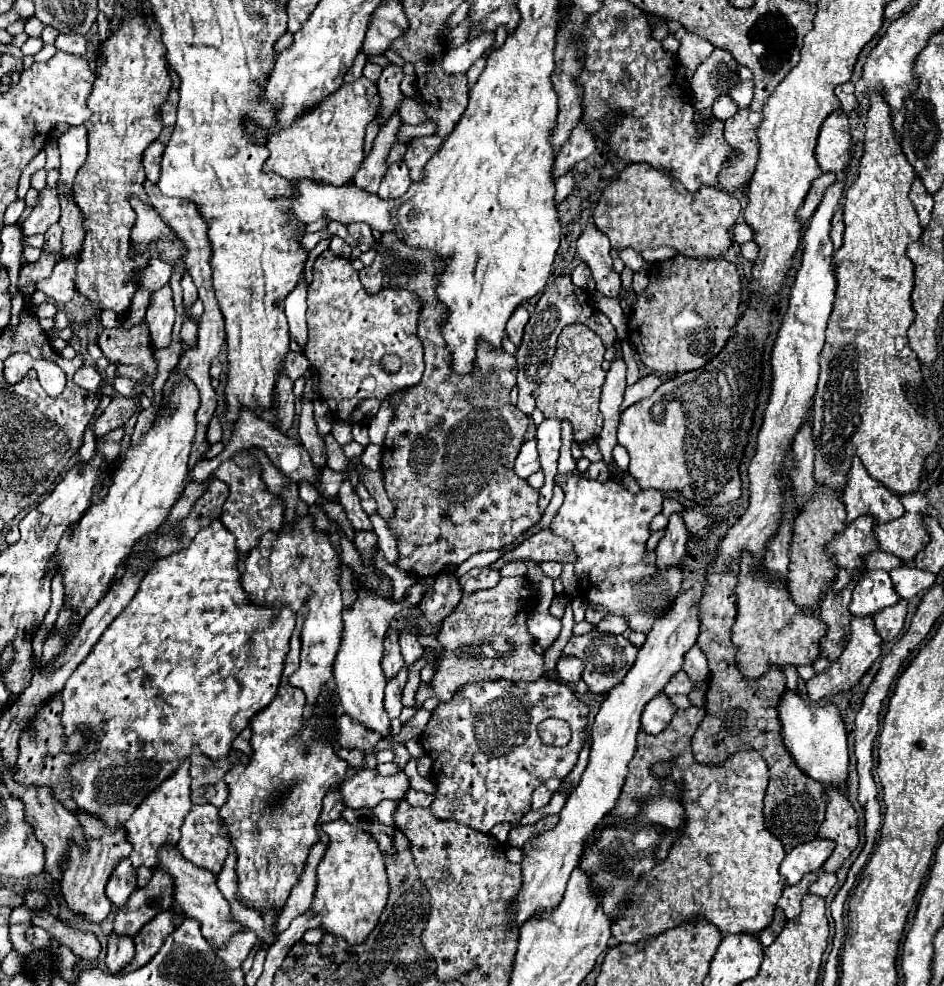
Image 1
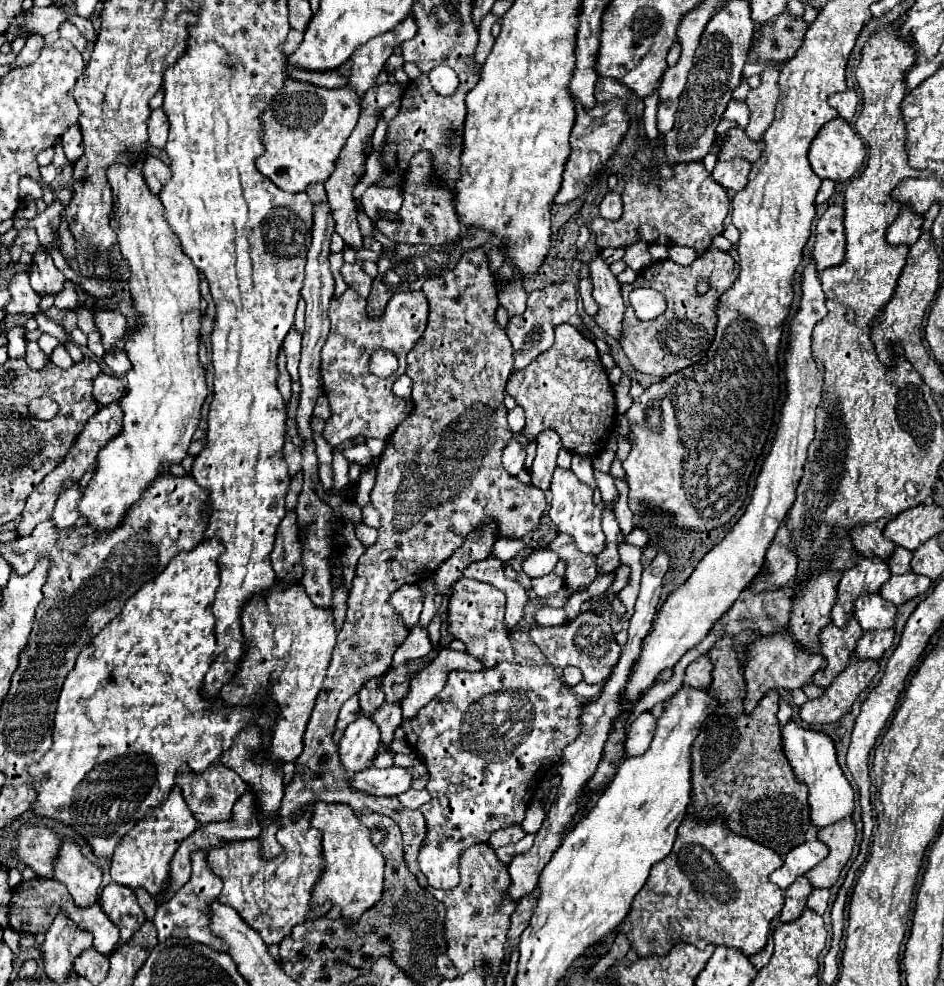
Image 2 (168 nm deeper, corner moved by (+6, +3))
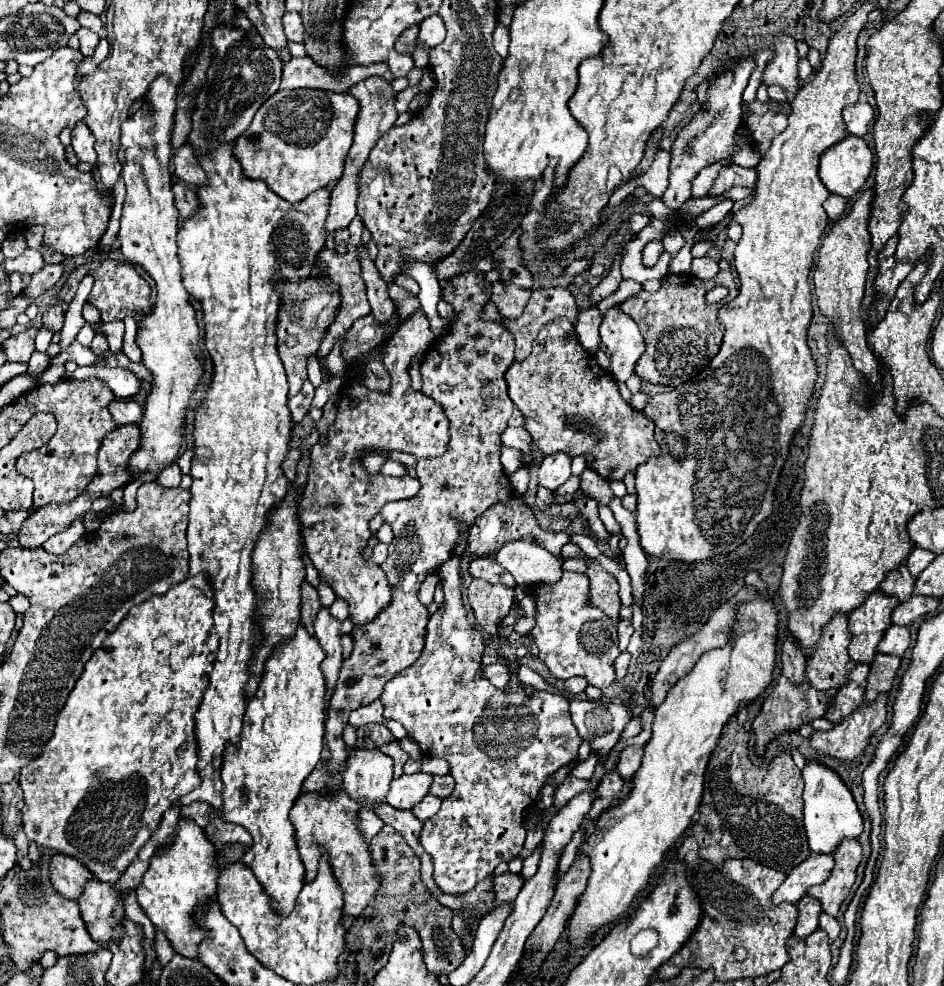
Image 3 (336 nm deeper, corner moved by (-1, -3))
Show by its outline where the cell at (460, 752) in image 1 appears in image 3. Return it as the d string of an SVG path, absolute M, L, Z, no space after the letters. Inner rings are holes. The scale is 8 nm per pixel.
M452 556L440 566L438 576L444 580L444 602L436 614L430 616L426 628L426 646L420 658L404 672L396 674L380 696L384 704L384 718L400 722L412 740L416 740L426 756L442 758L450 764L452 778L456 780L454 792L442 798L442 808L436 816L424 822L420 844L432 856L434 882L446 894L464 894L480 880L494 872L498 862L512 860L524 848L526 830L524 818L538 802L538 794L548 776L568 762L576 760L582 738L568 716L568 698L556 692L526 694L516 674L510 678L508 688L496 688L482 676L482 632L478 632L466 618L460 592L460 556Z

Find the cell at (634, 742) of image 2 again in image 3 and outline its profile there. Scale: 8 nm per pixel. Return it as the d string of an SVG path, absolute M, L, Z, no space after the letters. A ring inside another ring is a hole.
M626 746L622 752L620 752L620 760L618 760L618 770L620 770L620 776L624 780L630 780L634 776L634 772L640 768L642 764L642 758L644 758L644 746Z

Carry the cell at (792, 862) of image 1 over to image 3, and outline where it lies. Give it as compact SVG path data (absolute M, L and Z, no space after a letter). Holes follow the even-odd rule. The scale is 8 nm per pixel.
M824 854L824 856L808 856L804 862L800 862L788 878L782 882L782 886L774 892L774 902L792 902L796 904L810 886L822 884L834 868L834 856Z

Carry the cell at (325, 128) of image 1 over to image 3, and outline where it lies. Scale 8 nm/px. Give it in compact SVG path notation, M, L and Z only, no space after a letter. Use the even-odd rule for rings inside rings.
M278 90L258 108L248 130L236 140L234 154L248 178L264 180L272 192L296 204L342 176L356 116L358 104L348 92Z

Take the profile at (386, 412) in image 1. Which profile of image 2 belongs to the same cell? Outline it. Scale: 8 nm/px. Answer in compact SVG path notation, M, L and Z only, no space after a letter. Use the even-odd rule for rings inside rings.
M399 376L395 386L393 386L393 392L397 392L401 398L409 398L411 396L411 378L409 376Z

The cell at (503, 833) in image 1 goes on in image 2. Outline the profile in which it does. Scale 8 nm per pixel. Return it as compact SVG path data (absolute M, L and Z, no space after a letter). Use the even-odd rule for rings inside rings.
M513 825L505 829L498 830L497 832L494 832L490 836L488 843L491 845L491 847L494 850L497 850L498 848L508 843L512 843L512 842L517 843L525 835L526 834L523 831L523 828L521 825Z

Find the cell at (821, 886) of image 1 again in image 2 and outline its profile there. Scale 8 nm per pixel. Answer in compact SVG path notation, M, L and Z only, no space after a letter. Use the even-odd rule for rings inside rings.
M815 888L807 900L807 908L817 912L819 916L823 916L827 910L827 900L829 900L829 890L817 890Z

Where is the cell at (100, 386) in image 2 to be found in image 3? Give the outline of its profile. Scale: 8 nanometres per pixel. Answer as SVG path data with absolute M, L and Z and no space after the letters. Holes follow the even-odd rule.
M128 398L128 400L112 400L110 412L112 412L112 418L116 420L118 426L122 426L122 424L138 424L140 418L142 418L142 406L132 398Z

